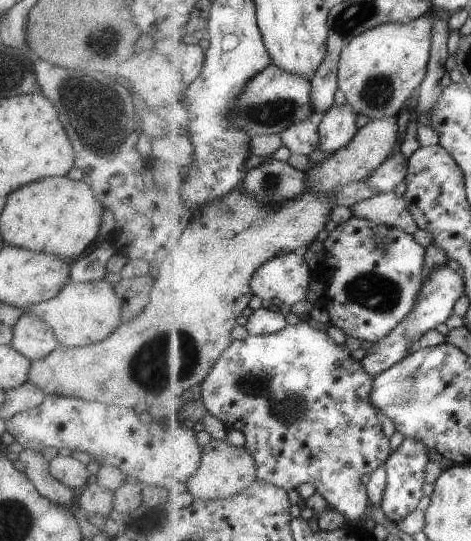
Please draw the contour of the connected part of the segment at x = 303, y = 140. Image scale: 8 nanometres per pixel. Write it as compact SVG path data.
M310 118L296 122L280 135L291 153L308 155L320 148L320 128Z

